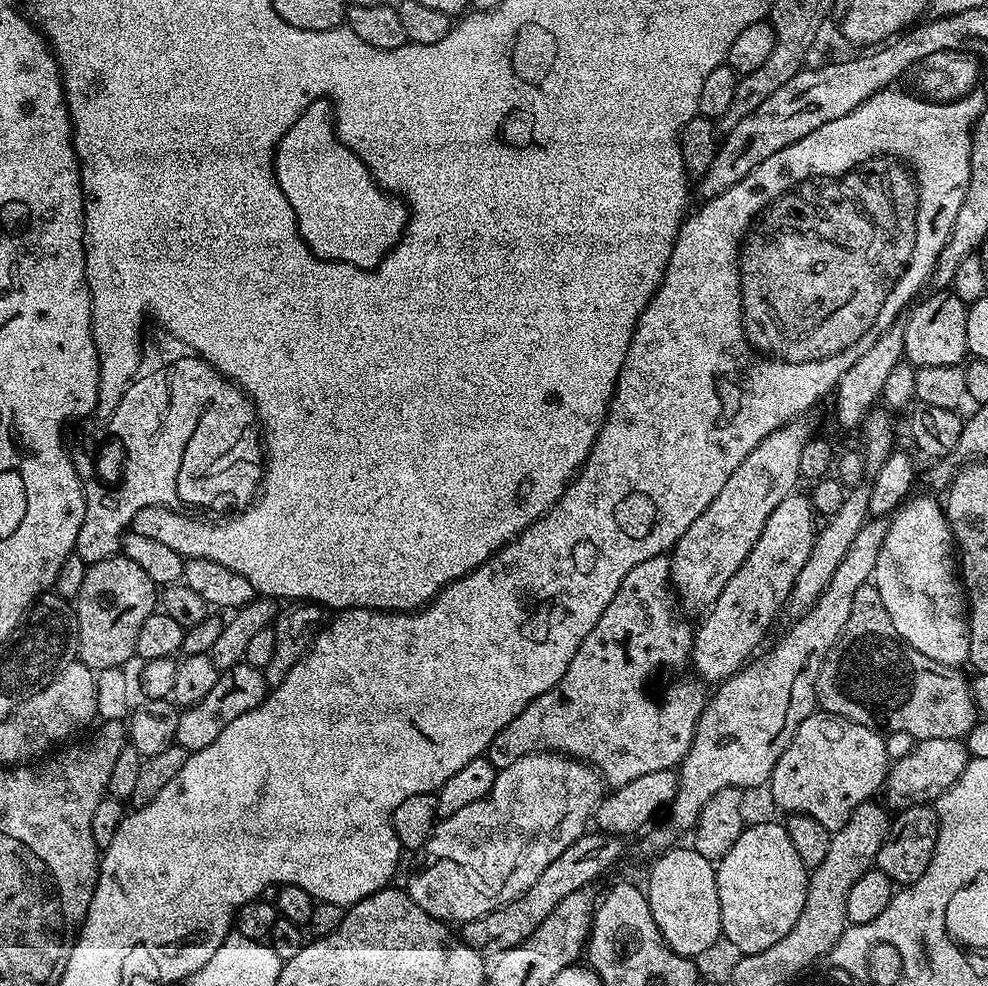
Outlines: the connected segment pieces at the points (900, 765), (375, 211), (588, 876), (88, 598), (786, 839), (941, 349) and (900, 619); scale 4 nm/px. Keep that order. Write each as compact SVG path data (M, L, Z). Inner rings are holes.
M926 738L916 741L914 750L910 750L906 758L895 761L888 769L887 807L903 810L915 804L932 804L942 794L946 794L954 782L958 782L958 774L966 770L969 759L968 746L963 739Z
M327 99L314 101L314 103L286 129L283 136L280 137L280 145L276 147L275 165L276 181L282 190L282 194L286 194L286 202L290 202L290 206L294 210L294 218L296 219L298 230L300 231L300 237L304 239L306 246L320 260L337 260L343 264L353 264L359 268L371 270L380 265L381 260L396 247L396 243L398 243L401 236L404 235L404 228L408 224L409 217L408 205L405 204L403 200L393 195L393 193L384 191L384 189L376 183L376 179L372 176L371 170L353 154L352 149L348 148L336 137L332 105Z
M599 830L579 836L570 846L566 846L566 850L562 850L562 854L558 854L558 858L554 858L554 862L550 862L550 866L546 866L546 870L542 870L542 878L538 878L538 882L534 882L534 886L530 886L528 891L482 918L467 921L463 925L462 939L482 954L505 952L526 942L526 938L530 938L530 934L534 934L534 930L542 926L546 914L550 914L550 910L554 910L554 906L558 906L562 898L566 898L571 892L585 891L592 886L588 884L594 883L603 872L610 871L619 862L624 844L621 837Z
M117 554L88 565L86 579L82 582L82 590L76 595L74 607L78 618L79 663L93 670L123 668L128 664L128 659L136 656L138 630L142 628L142 622L146 622L146 618L157 611L158 585L135 562L130 562L130 558Z
M783 823L754 824L745 827L744 832L730 846L730 850L718 862L716 881L718 882L718 902L722 910L722 936L734 942L738 950L745 956L758 954L774 942L782 942L786 934L798 922L798 914L802 914L802 906L808 893L809 869L804 867L802 858L798 858L798 850L794 850L794 842L790 842L790 834Z
M936 290L931 294L933 296L925 295L907 313L908 320L906 316L903 321L904 359L916 368L960 364L969 355L966 342L968 305L964 304L962 298L958 298L950 290Z
M916 494L896 509L888 523L882 550L878 550L874 583L882 598L882 606L886 606L888 621L904 643L926 654L926 658L934 658L934 662L942 662L951 668L960 668L969 663L970 634L966 593L958 575L952 529L948 526L948 518L939 499L931 500L928 496Z

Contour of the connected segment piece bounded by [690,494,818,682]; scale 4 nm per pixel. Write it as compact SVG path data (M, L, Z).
M793 494L782 498L782 502L778 502L778 506L774 506L774 514L770 514L770 518L766 518L766 526L762 526L762 534L758 534L758 542L754 542L754 550L750 550L750 554L746 554L746 562L742 562L742 566L738 566L734 578L730 578L730 582L726 582L722 594L718 594L718 598L707 609L708 617L701 622L700 628L698 624L698 629L692 639L690 664L695 675L701 681L723 682L740 671L757 651L755 648L763 642L764 635L771 630L776 615L780 611L782 613L785 611L788 595L794 586L794 578L798 578L802 566L806 566L806 558L810 558L812 543L815 542L818 535L815 526L817 515L812 510L811 499L807 495L800 495Z

